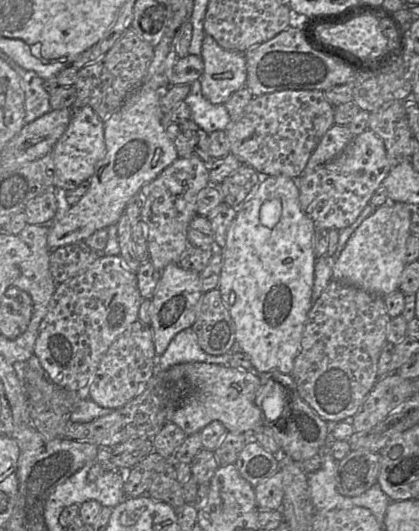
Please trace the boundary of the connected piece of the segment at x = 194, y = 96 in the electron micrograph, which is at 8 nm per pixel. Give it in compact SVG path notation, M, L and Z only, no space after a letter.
M200 79L193 81L184 102L190 108L191 120L210 134L216 130L226 131L231 124L229 113L224 104L212 104L204 98Z

